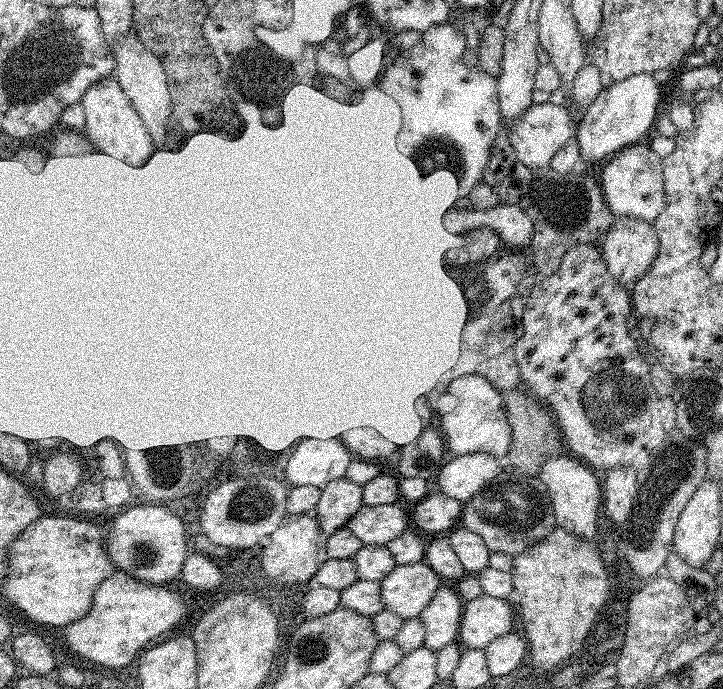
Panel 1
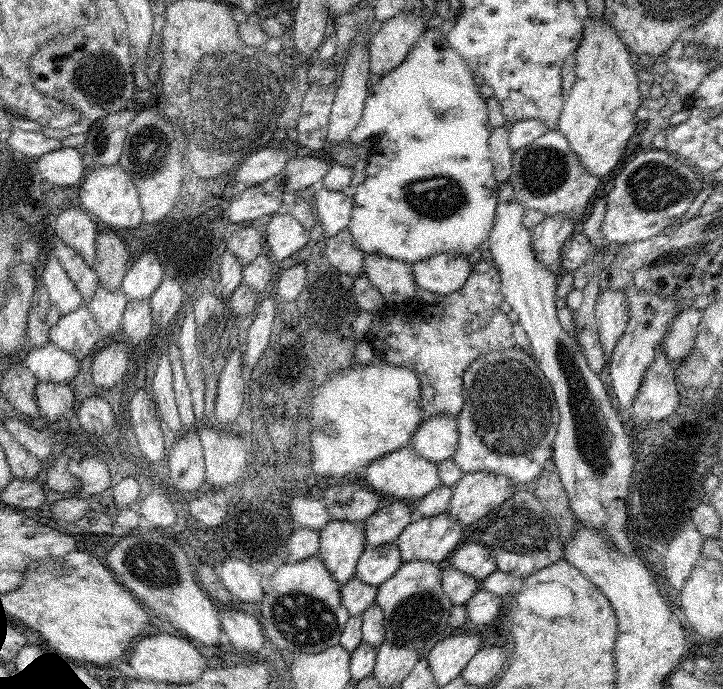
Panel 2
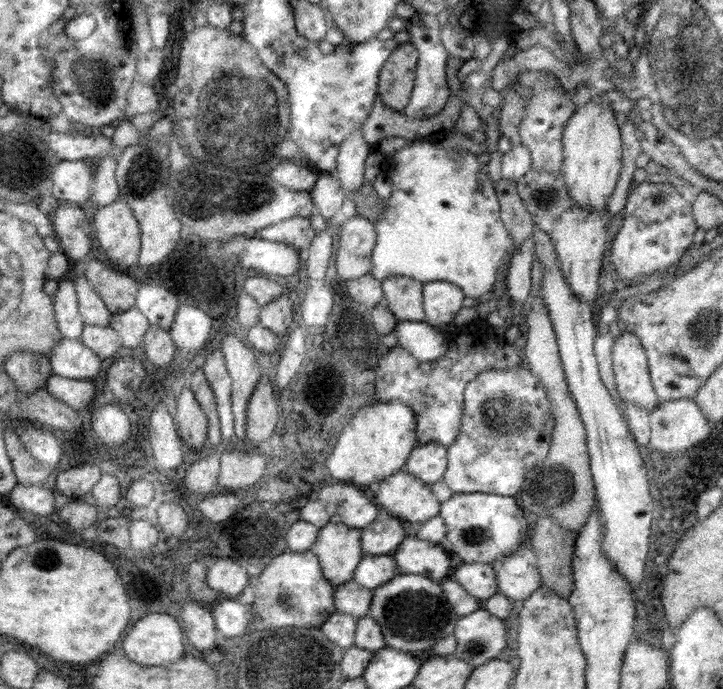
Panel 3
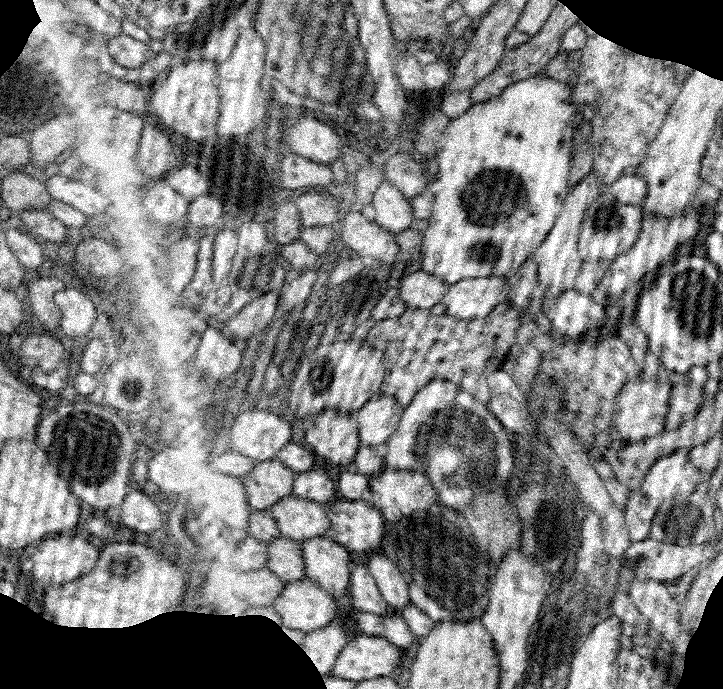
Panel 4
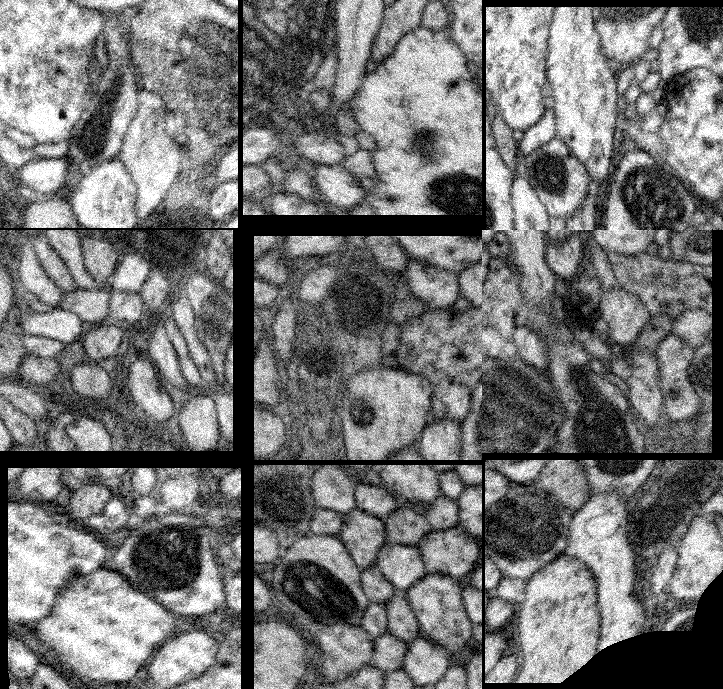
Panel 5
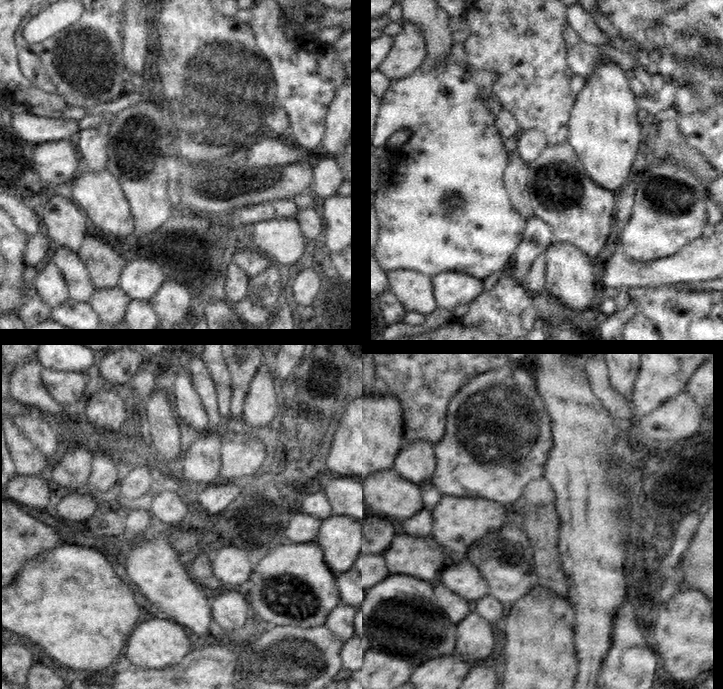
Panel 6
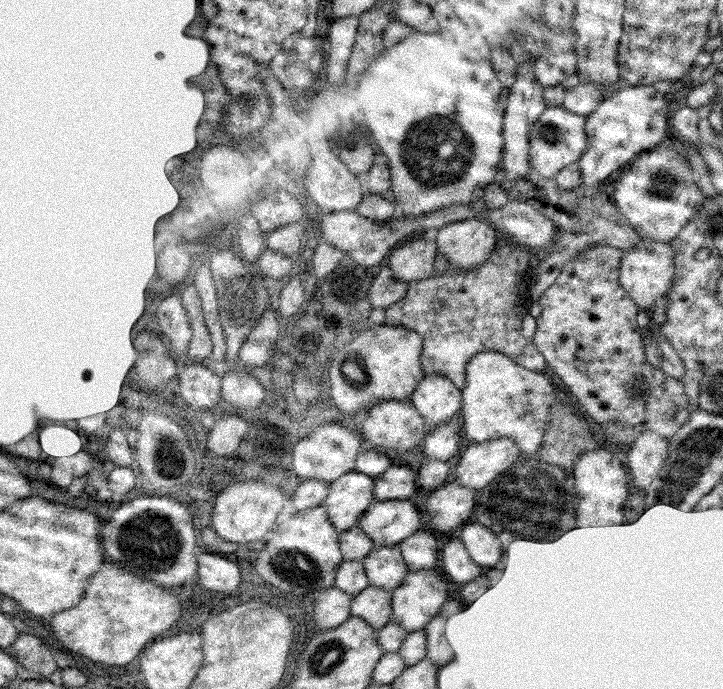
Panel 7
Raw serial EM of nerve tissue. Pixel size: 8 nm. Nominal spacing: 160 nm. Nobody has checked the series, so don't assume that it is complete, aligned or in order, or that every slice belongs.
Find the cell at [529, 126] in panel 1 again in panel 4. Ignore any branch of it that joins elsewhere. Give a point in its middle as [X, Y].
[610, 228]

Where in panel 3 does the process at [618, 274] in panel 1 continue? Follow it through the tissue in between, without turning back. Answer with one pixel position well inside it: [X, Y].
[630, 369]

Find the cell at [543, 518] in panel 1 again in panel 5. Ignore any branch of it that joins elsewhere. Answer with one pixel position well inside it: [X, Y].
[524, 533]

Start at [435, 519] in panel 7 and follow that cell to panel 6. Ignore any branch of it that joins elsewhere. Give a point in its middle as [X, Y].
[417, 557]

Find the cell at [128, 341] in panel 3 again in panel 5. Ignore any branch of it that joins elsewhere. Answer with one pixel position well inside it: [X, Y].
[91, 306]

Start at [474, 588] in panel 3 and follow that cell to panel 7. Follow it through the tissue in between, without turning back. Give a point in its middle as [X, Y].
[483, 548]

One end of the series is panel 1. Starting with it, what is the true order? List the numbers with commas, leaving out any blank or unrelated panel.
1, 7, 4, 5, 2, 6, 3

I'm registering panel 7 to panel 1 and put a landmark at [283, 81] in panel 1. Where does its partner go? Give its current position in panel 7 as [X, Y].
[268, 97]

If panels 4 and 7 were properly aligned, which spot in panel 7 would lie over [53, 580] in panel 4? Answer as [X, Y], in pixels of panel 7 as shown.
[168, 680]

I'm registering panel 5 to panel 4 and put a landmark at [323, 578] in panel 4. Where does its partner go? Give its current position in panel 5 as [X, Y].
[439, 610]

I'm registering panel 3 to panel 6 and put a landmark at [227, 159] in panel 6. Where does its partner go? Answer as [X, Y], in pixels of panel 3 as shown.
[238, 175]

